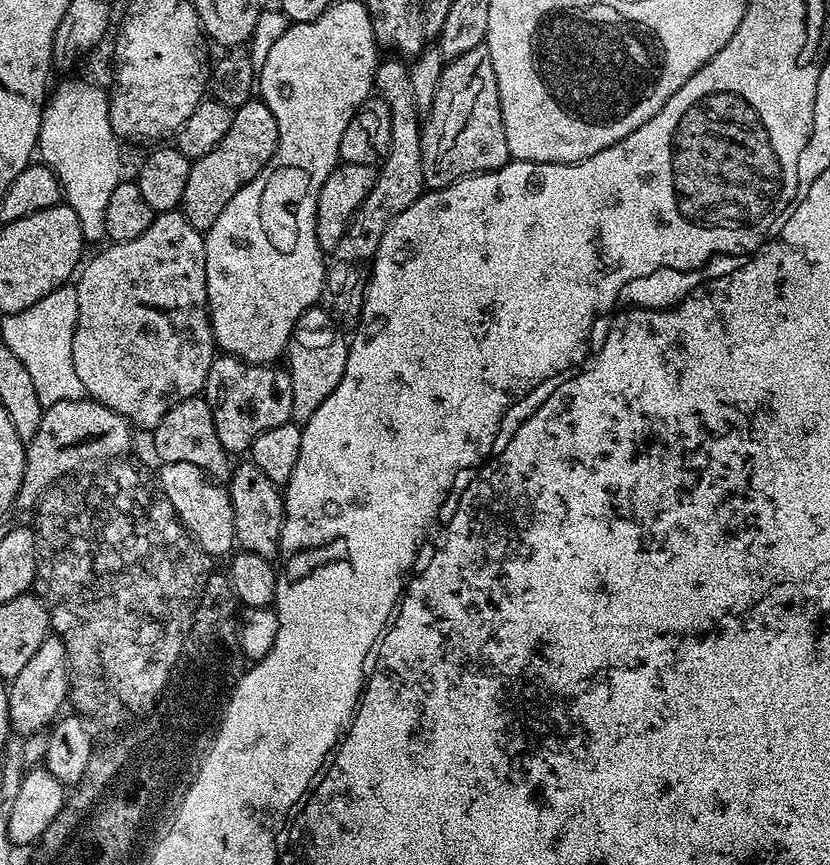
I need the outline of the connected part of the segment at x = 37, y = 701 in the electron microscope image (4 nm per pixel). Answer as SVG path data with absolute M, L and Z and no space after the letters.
M50 634L45 638L30 662L7 685L7 690L8 718L11 727L20 734L43 732L61 715L60 707L65 707L68 698L68 655L59 636Z

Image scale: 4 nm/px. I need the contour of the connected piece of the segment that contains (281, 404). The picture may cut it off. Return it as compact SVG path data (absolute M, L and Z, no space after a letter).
M217 355L210 366L210 374L206 374L202 395L214 414L214 430L218 430L218 442L222 442L222 446L230 454L247 453L251 449L254 438L258 438L258 434L266 430L274 430L274 426L282 426L292 420L294 398L290 378L287 371L280 366L247 364L244 360L239 360L237 356Z

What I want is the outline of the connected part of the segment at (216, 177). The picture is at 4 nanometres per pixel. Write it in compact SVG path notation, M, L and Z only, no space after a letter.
M251 98L241 108L235 109L232 113L230 130L226 130L226 138L222 138L222 142L218 142L218 146L214 146L210 154L191 161L186 178L186 190L180 199L180 208L184 217L190 222L190 226L197 228L201 234L208 232L210 226L214 226L218 214L226 210L226 202L230 202L230 198L234 198L234 194L238 194L238 190L242 190L246 182L254 179L268 165L270 158L276 153L277 146L278 122L274 122L274 114L270 114L270 106L266 106L259 98Z

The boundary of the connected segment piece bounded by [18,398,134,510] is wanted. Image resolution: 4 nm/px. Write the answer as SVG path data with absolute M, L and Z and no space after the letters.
M91 398L75 400L74 402L58 402L54 406L44 409L42 422L38 422L38 434L34 434L32 440L27 441L24 450L24 473L22 474L22 486L18 497L19 507L35 509L44 496L46 489L53 484L65 479L69 474L76 474L79 468L84 468L87 464L100 464L105 462L116 462L132 448L133 425L128 423L122 414L102 406L99 402Z

